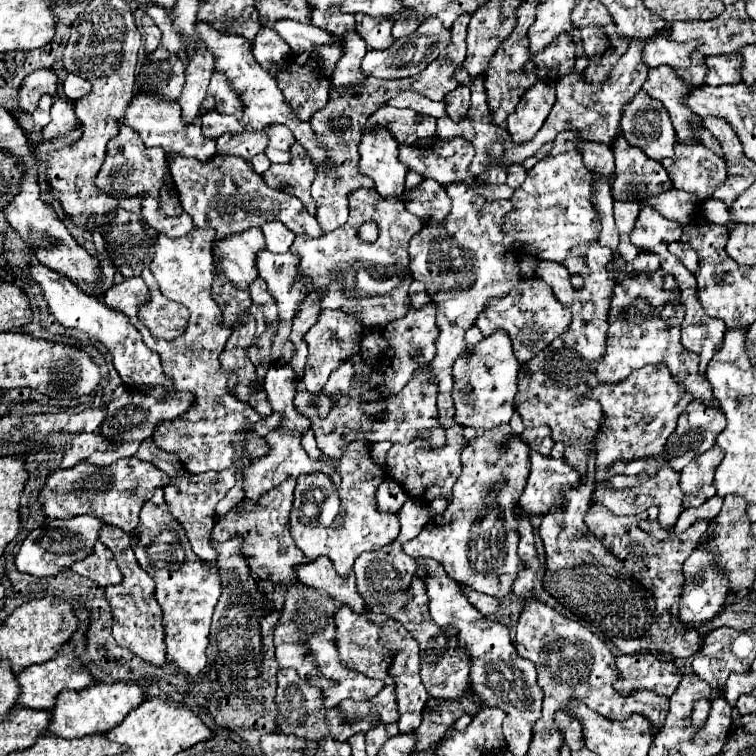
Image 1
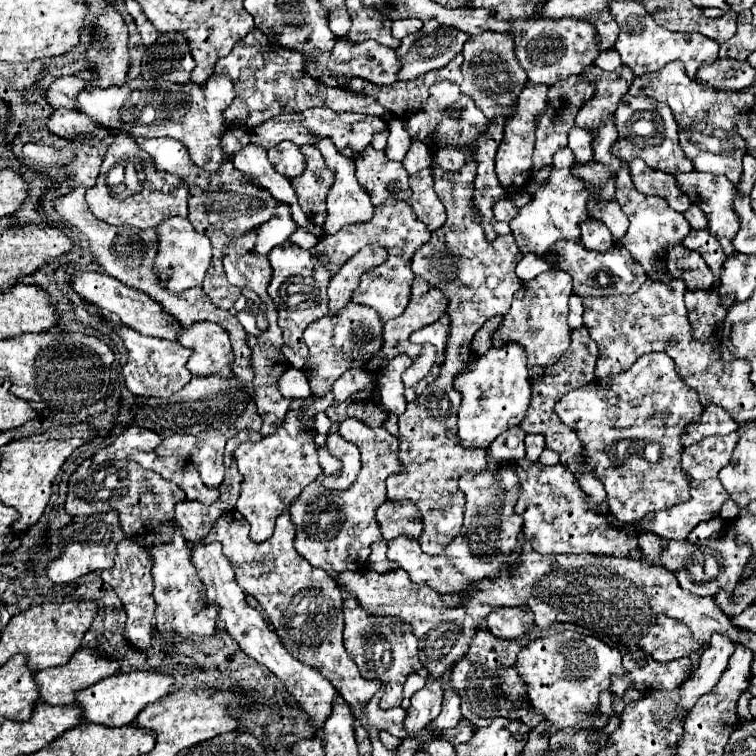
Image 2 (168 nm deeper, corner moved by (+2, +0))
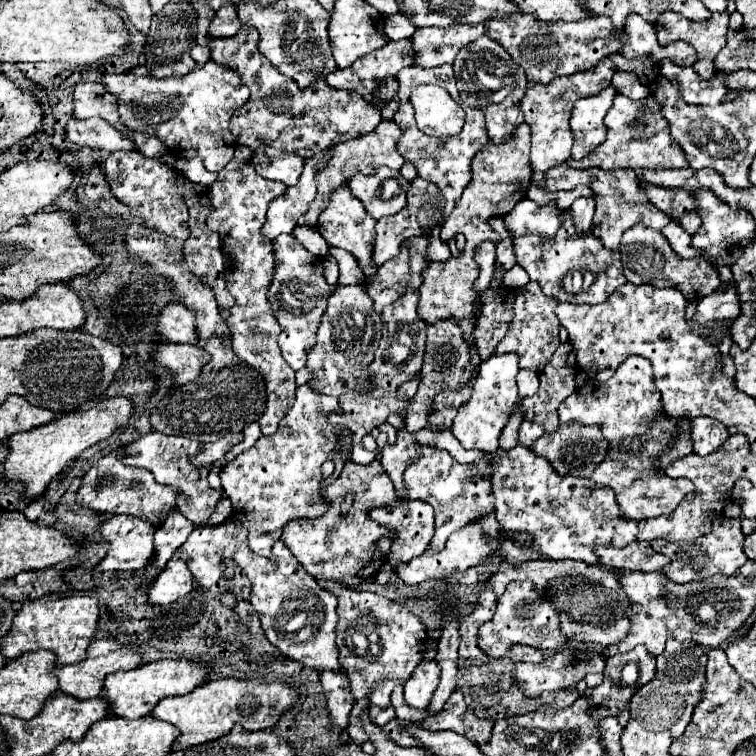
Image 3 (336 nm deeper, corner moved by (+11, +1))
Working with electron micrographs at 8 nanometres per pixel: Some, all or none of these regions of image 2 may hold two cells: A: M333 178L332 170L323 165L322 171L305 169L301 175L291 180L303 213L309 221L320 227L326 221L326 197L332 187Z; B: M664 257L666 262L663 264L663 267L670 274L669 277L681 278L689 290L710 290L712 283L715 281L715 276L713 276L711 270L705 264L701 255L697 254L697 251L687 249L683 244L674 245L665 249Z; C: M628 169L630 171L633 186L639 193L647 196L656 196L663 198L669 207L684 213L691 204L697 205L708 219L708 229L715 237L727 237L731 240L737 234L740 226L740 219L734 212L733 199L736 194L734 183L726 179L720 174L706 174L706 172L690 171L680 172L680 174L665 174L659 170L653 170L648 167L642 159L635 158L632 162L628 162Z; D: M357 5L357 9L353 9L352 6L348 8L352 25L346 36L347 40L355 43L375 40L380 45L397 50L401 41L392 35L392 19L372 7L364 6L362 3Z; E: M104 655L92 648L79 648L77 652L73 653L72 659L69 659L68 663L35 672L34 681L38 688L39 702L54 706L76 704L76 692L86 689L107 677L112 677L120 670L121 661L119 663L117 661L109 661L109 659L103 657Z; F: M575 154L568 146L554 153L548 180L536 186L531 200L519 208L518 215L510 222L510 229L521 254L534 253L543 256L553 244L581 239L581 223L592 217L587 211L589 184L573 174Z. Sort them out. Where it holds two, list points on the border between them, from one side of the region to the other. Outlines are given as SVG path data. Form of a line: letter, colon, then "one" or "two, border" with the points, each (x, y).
A: one
B: one
C: two, border (674, 175), (675, 184), (692, 203)
D: one
E: one
F: one

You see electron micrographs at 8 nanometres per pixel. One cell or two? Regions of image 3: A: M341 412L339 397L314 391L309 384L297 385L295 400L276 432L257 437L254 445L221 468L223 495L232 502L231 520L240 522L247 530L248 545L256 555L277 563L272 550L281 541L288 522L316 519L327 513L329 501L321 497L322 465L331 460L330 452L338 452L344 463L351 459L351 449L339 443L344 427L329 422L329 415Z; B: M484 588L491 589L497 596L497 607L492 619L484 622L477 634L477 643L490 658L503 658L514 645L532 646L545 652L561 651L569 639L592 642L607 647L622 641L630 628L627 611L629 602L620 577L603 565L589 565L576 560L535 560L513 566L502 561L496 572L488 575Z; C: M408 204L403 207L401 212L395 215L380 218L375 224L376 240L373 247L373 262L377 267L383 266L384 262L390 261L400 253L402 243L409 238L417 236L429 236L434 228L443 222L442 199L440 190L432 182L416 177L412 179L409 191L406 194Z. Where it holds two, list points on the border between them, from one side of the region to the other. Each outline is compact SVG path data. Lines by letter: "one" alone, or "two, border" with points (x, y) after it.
A: one
B: two, border (497, 597), (512, 580), (529, 580), (556, 608), (560, 630), (569, 638)
C: one

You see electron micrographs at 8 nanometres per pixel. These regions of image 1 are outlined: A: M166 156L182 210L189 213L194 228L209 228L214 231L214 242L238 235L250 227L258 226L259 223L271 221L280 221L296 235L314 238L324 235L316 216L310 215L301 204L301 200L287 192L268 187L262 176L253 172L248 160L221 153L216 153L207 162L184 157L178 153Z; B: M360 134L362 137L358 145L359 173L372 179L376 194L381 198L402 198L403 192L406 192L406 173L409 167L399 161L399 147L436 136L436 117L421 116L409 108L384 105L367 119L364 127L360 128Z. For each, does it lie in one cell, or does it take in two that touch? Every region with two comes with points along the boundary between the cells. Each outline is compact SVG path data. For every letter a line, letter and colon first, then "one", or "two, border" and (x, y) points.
A: one
B: two, border (362, 134), (381, 127), (400, 144)

